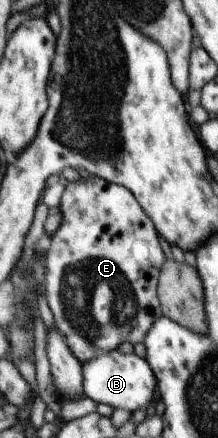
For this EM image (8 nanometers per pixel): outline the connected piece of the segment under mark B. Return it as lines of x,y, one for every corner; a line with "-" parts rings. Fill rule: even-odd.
116,349
81,365
81,372
85,397
96,404
104,404
128,413
146,408
157,384
155,374
145,358
138,358
133,353
121,354

